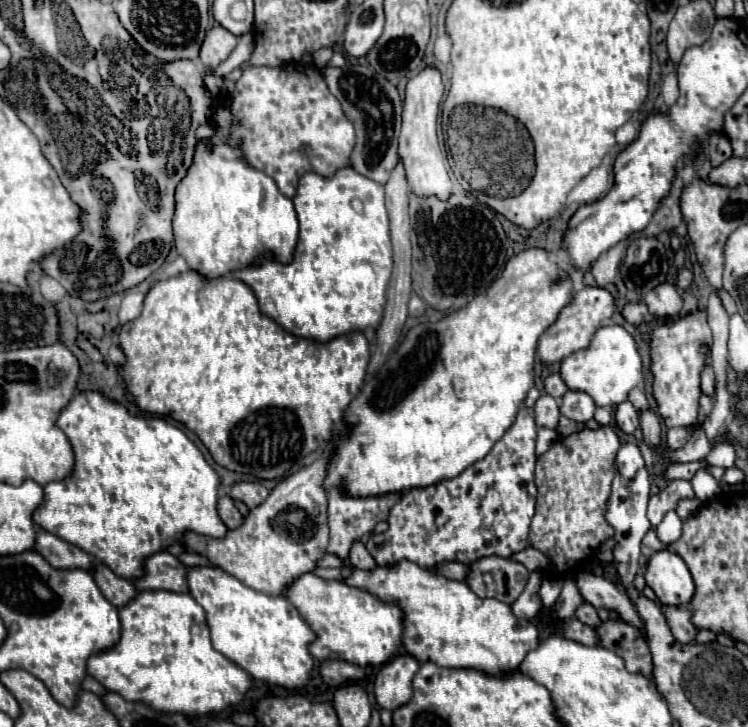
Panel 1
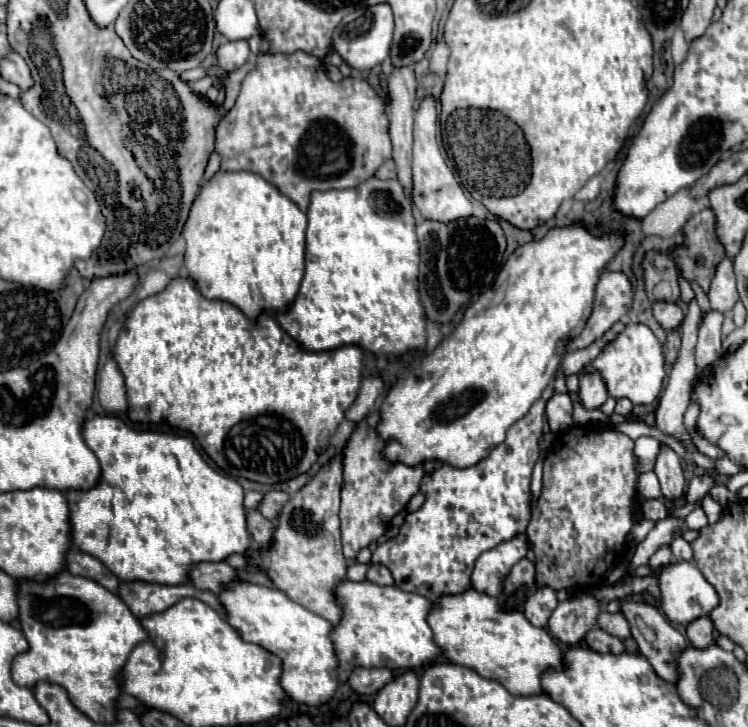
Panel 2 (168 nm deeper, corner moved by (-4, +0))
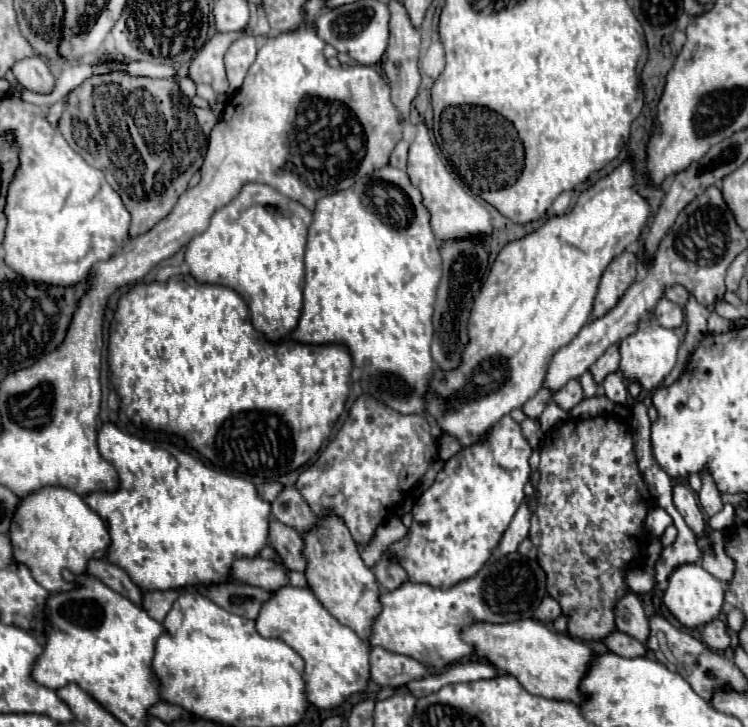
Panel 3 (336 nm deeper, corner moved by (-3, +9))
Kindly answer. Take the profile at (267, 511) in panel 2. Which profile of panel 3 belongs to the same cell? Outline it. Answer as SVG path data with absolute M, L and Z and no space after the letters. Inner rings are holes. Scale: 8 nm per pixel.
M284 488L272 502L272 514L286 526L296 528L300 534L310 532L316 526L316 516L296 488Z

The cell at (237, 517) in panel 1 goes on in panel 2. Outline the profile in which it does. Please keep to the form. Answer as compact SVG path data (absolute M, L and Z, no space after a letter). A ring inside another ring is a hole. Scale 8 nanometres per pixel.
M251 509L251 511L247 511L247 531L249 531L255 547L267 547L271 541L273 521L265 519L257 509Z

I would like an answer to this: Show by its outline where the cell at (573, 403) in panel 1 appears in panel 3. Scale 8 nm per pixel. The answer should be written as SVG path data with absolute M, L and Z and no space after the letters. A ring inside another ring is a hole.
M618 344L610 346L610 350L606 350L606 354L602 354L602 358L598 358L598 362L590 368L594 380L598 384L602 384L602 380L610 374L618 370L618 362L620 362L620 354L618 354Z

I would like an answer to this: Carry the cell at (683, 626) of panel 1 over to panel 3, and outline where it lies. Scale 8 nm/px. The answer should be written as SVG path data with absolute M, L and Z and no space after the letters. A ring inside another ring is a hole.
M712 620L702 628L702 640L712 648L712 650L726 650L730 646L730 636L726 630L726 624L722 620Z

